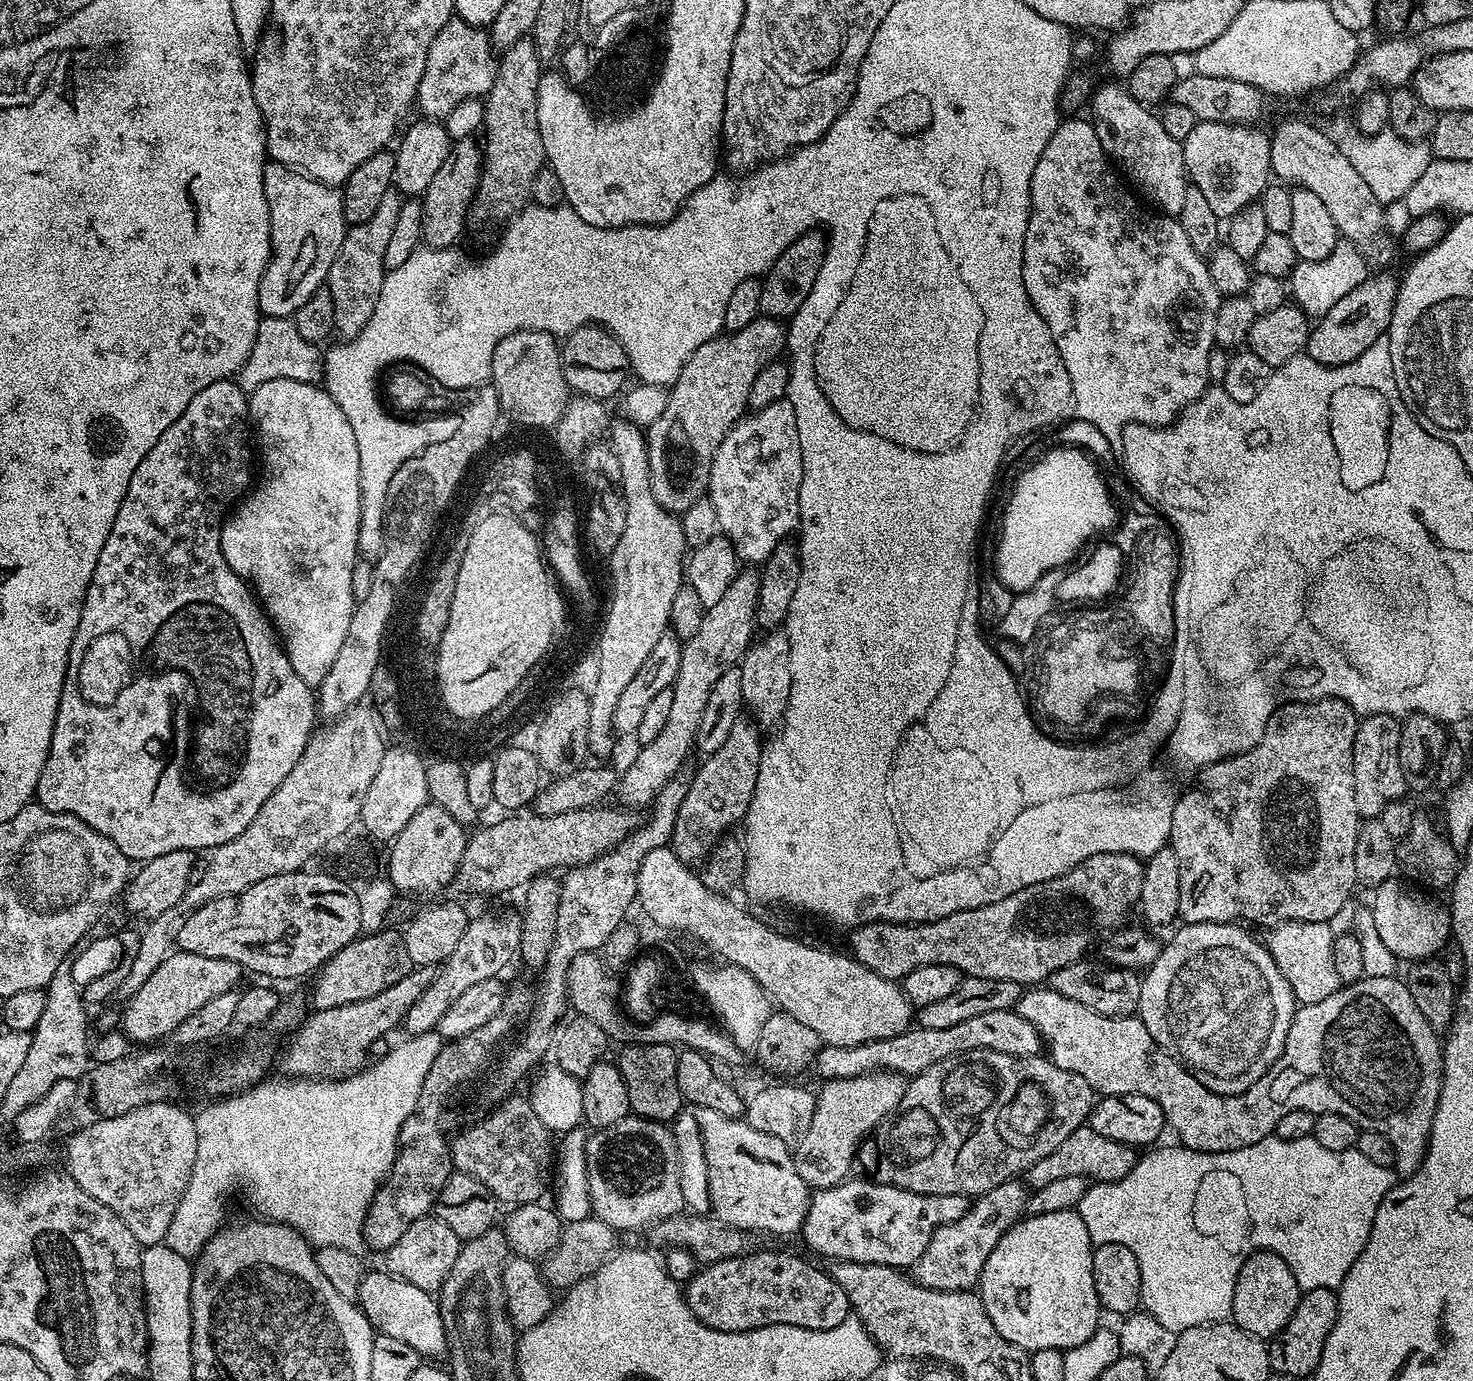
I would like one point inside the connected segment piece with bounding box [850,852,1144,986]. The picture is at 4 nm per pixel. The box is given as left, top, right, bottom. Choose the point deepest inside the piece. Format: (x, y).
(1027, 938)

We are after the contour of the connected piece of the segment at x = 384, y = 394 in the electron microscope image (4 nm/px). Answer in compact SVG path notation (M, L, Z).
M392 356L392 360L384 360L380 368L376 368L376 376L372 376L372 400L376 400L376 408L380 408L380 416L384 420L392 420L392 424L408 424L413 428L416 424L453 424L460 425L460 412L444 412L440 404L432 404L432 391L442 394L464 394L469 391L465 384L447 384L440 380L428 364L420 364L420 360L412 360L412 356Z

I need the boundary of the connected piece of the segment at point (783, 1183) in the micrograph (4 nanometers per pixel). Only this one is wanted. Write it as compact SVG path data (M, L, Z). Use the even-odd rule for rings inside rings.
M695 1106L687 1110L679 1113L678 1121L684 1128L701 1128L700 1144L704 1147L704 1160L708 1163L708 1204L712 1207L712 1219L730 1228L744 1228L756 1234L773 1232L776 1236L792 1236L796 1232L797 1235L804 1227L810 1189L802 1178L798 1178L789 1145L770 1134L762 1134L762 1130L754 1130L743 1119L718 1114L718 1110Z

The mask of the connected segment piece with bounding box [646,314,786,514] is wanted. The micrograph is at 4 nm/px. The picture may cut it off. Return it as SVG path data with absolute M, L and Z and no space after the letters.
M761 314L754 322L750 322L750 326L742 326L742 330L721 334L713 340L702 342L702 346L698 346L698 350L690 354L686 366L682 366L678 378L670 386L666 410L646 428L652 489L667 512L683 514L707 493L712 456L718 450L724 435L745 415L754 378L758 378L758 374L762 374L768 364L777 363L785 348L785 325L779 319Z

